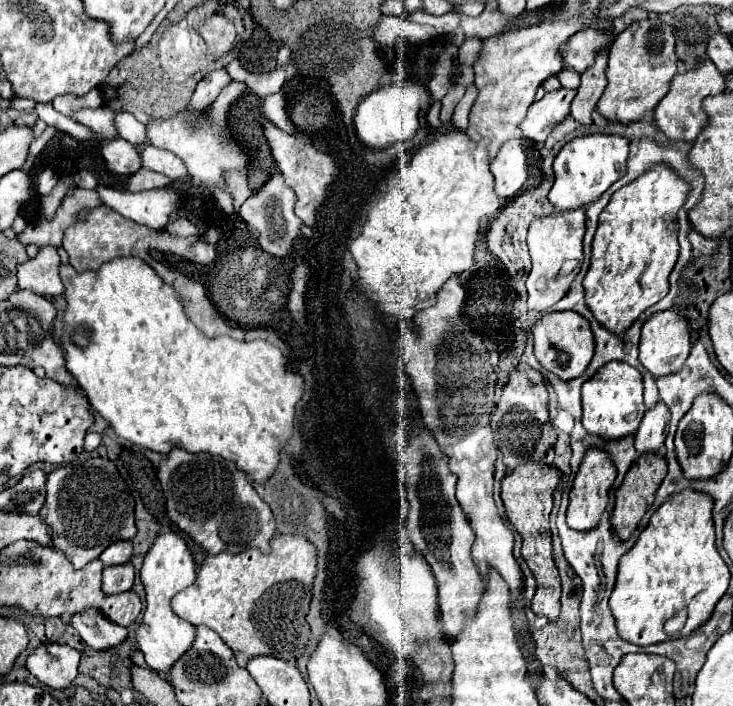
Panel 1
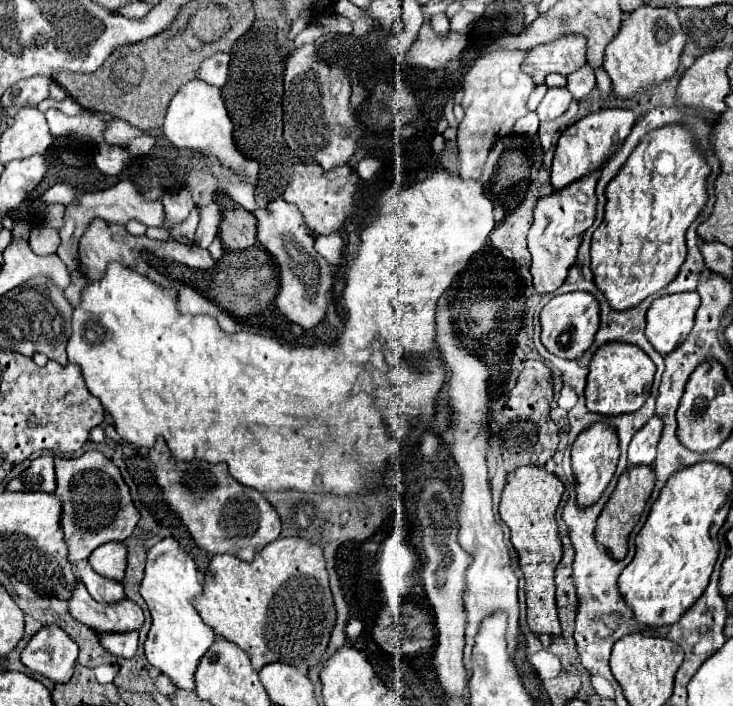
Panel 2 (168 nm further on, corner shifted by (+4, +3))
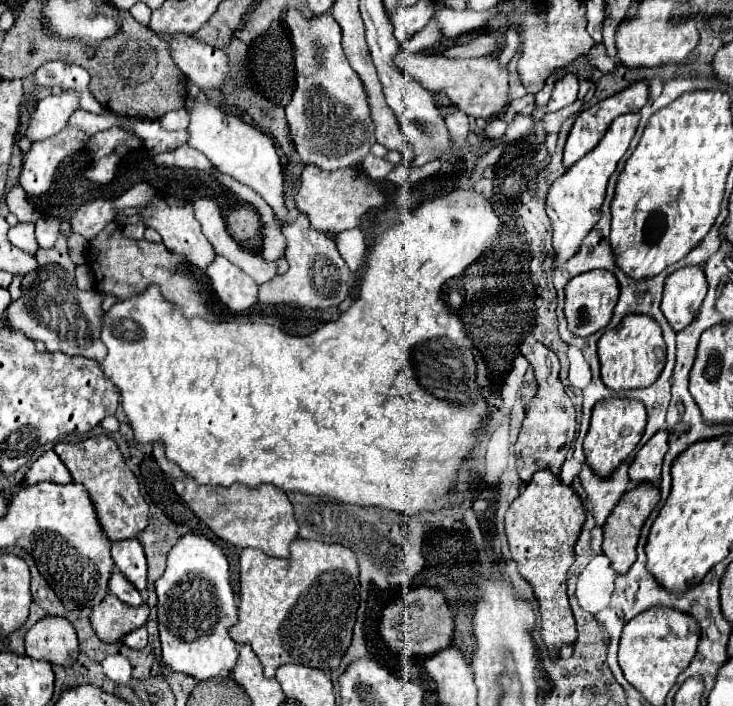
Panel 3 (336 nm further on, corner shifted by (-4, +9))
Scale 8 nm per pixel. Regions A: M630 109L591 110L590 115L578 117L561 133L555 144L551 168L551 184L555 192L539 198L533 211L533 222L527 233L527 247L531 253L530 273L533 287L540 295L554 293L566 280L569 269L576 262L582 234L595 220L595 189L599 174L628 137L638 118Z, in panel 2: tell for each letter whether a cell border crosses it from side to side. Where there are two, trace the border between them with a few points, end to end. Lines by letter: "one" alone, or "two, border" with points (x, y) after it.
A: two, border (600, 170), (594, 171), (555, 192)

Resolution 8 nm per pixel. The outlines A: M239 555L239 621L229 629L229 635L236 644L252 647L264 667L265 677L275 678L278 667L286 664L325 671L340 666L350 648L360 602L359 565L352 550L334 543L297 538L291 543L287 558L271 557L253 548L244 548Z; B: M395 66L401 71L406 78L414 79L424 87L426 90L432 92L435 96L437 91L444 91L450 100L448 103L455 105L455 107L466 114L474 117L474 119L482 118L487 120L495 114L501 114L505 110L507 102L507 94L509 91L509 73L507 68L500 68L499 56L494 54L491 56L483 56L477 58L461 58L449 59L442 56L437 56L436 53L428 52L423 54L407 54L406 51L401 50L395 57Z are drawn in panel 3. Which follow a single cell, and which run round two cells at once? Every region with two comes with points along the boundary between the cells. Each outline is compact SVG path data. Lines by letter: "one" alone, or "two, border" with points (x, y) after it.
A: one
B: one

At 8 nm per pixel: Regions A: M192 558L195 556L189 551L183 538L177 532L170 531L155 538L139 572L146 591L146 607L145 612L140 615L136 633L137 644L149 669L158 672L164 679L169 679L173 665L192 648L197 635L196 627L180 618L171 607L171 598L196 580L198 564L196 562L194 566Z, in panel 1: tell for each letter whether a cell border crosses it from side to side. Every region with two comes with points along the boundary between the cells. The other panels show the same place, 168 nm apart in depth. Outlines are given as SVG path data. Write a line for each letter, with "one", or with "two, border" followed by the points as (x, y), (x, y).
A: one

